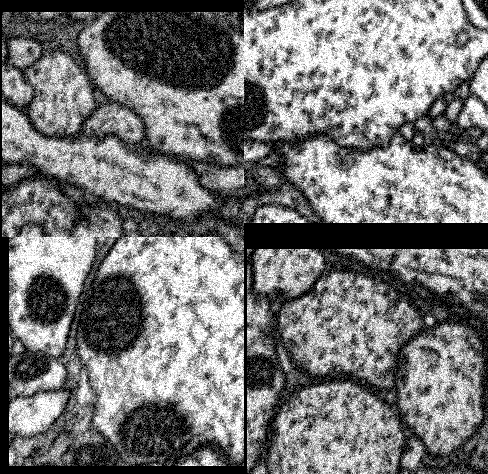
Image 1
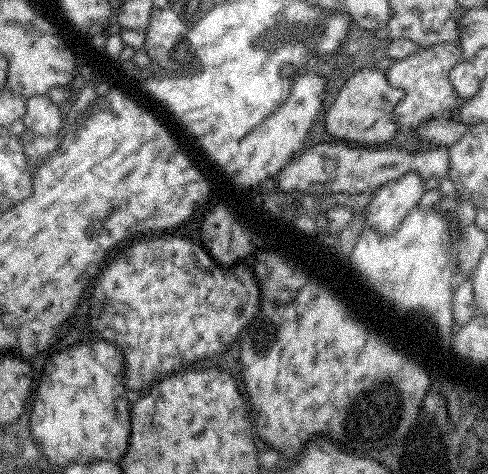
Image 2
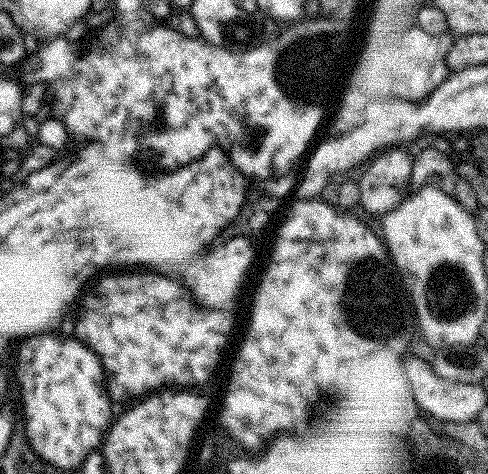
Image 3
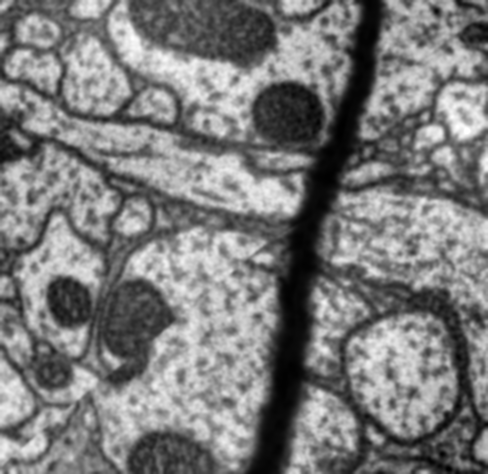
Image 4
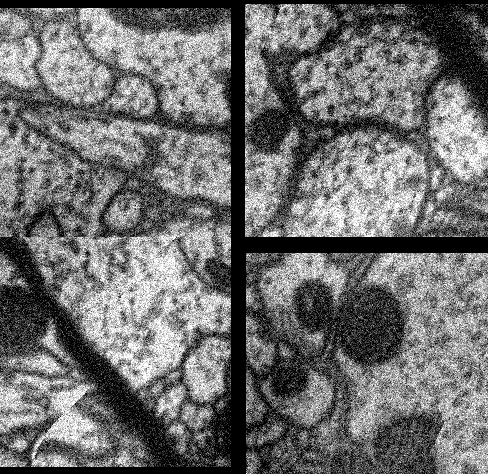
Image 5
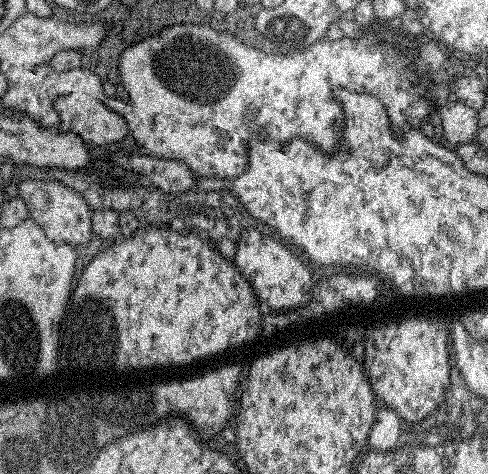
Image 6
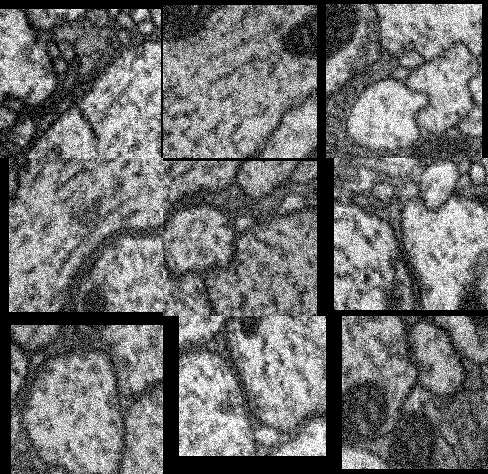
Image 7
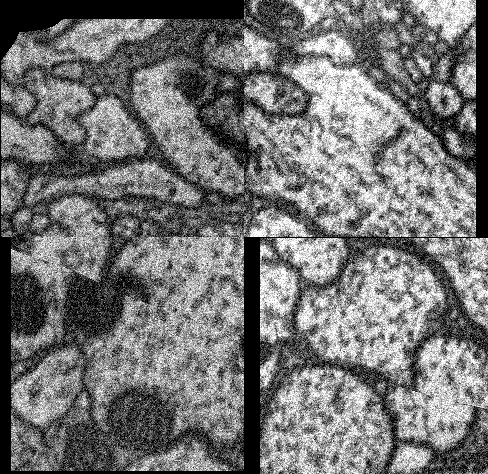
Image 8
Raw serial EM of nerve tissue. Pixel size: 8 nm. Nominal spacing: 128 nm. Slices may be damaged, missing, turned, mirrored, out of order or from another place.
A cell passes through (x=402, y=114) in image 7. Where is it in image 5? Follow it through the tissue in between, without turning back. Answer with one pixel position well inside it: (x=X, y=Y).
(x=134, y=97)

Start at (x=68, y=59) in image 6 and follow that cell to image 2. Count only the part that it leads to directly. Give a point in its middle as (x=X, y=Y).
(x=398, y=50)

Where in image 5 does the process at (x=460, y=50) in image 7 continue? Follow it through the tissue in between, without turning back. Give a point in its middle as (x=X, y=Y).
(x=73, y=77)

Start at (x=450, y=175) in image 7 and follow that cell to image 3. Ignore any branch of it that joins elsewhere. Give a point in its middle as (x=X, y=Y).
(x=389, y=179)

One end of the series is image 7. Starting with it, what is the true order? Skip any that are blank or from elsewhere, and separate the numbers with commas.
7, 2, 8, 6, 3, 1, 4, 5

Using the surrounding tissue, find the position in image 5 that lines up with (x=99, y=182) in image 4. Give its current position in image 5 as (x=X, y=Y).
(x=84, y=170)

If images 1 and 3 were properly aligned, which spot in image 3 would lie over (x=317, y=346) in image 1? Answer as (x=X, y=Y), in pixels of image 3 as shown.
(x=191, y=356)

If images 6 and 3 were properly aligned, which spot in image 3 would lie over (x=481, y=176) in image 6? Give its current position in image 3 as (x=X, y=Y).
(x=25, y=176)

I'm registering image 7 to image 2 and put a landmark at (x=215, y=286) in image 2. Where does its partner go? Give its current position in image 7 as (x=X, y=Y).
(x=173, y=300)

